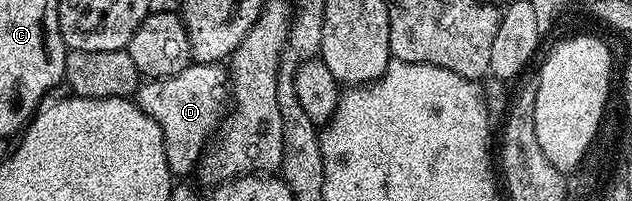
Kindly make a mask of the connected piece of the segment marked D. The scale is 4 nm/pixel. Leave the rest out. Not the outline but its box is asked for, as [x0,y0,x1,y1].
[134,61,230,177]

